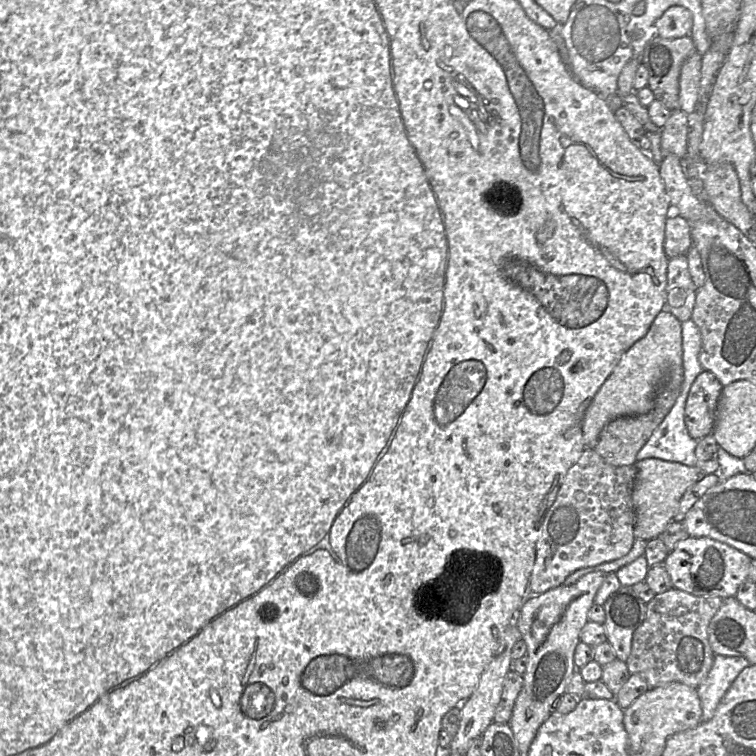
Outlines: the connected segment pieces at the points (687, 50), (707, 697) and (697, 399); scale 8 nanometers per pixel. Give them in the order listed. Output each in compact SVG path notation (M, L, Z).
M655 35L640 58L648 69L648 87L670 112L679 109L679 76L683 63L696 48L691 36L665 39Z
M715 655L711 670L697 688L703 710L702 721L708 721L714 716L727 690L749 665L751 663L742 656Z
M710 371L701 372L691 385L684 420L692 438L699 440L713 432L716 408L723 385Z

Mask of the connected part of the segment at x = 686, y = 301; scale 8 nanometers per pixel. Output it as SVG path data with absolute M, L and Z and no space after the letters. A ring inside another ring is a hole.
M686 255L669 258L666 291L666 302L662 310L670 312L680 322L690 320L697 287L692 280Z

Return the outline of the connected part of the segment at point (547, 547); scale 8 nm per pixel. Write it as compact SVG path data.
M587 448L573 465L547 512L541 535L536 543L536 559L530 577L529 594L540 595L563 585L565 579L578 569L596 566L625 556L635 541L635 511L632 492L636 477L635 465L615 467L606 463L594 449Z

